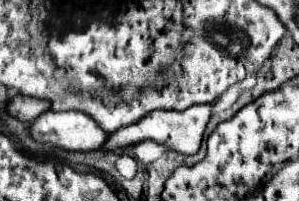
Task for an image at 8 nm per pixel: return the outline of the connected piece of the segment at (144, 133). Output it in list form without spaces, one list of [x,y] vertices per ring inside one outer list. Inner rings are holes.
[[[212,102],[210,106],[190,106],[190,110],[154,110],[150,112],[146,118],[140,118],[138,122],[130,124],[130,126],[124,126],[124,128],[118,128],[110,138],[108,142],[102,146],[102,150],[124,150],[136,142],[142,142],[142,140],[154,140],[158,144],[166,144],[170,150],[176,150],[180,154],[196,154],[200,144],[202,144],[202,134],[204,134],[204,128],[206,124],[210,122],[210,116],[212,116],[212,108],[214,108],[216,102]]]

